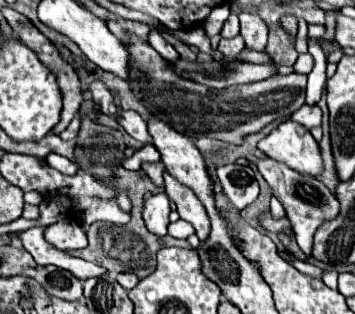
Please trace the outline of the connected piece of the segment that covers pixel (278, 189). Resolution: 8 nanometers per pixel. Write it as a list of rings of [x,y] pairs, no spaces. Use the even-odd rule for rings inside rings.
[[[267,156],[257,160],[257,170],[267,180],[267,184],[273,188],[273,196],[283,204],[283,208],[287,212],[287,218],[293,224],[297,244],[303,250],[303,254],[309,258],[311,250],[313,250],[313,234],[315,234],[315,230],[325,220],[331,220],[331,218],[335,218],[339,214],[339,202],[337,202],[335,194],[329,188],[325,188],[317,178],[299,174],[299,172],[291,170],[289,166],[283,166],[281,162],[275,162],[275,160],[267,158]]]

